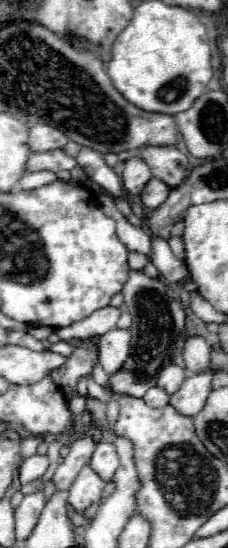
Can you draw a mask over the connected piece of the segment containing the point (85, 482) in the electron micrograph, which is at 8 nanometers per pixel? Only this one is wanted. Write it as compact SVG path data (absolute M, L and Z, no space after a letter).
M84 466L82 472L78 474L78 478L74 480L74 484L70 486L70 496L68 496L70 506L76 512L86 510L88 506L96 504L102 498L104 486L106 486L106 482L90 466Z

